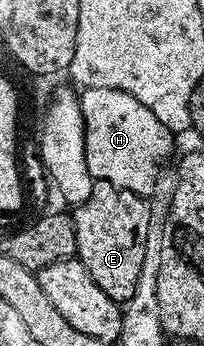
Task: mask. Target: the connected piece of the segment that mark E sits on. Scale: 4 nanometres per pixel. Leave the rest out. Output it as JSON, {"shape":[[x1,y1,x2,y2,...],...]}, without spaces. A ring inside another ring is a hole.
{"shape":[[106,180,92,186,92,194,73,209,76,232,76,258,92,274,92,282,122,306,132,298,143,265,148,241,151,205,132,190,120,189]]}

